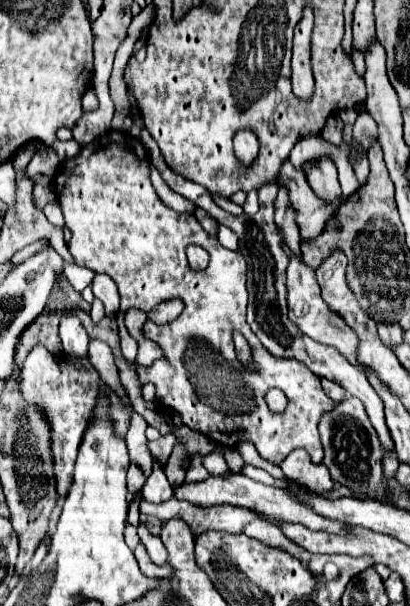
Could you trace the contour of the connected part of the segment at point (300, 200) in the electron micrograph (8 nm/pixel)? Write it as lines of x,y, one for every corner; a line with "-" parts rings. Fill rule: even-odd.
285,160
281,172
277,174
277,184
289,192
289,200
293,210
297,212
295,222
301,232
301,242
309,242
317,238
325,230
325,222
333,212
333,206
321,202
309,190
309,184
303,174
291,174
291,162

